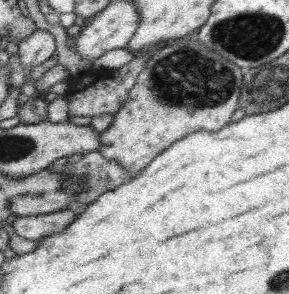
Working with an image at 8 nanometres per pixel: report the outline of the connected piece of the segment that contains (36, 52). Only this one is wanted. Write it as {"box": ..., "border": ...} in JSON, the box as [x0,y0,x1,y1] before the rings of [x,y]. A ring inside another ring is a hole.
{"box":[18,29,56,69],"border":[[[36,29],[28,39],[18,43],[20,64],[25,69],[37,67],[55,54],[56,42],[49,31]]]}

